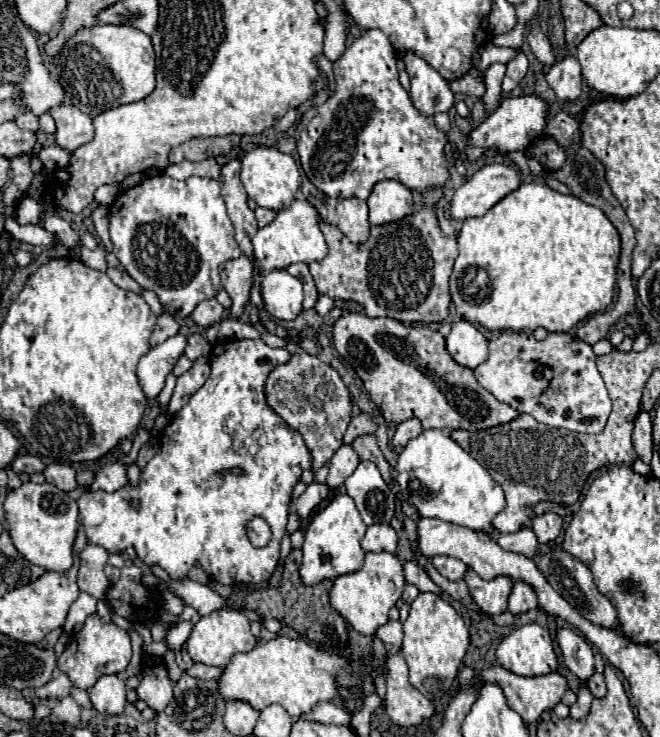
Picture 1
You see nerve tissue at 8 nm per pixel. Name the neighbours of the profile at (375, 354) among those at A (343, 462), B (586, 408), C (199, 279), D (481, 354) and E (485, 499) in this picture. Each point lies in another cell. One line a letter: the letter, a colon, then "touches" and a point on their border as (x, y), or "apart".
A: apart
B: touches (493, 394)
C: apart
D: touches (455, 359)
E: touches (437, 428)

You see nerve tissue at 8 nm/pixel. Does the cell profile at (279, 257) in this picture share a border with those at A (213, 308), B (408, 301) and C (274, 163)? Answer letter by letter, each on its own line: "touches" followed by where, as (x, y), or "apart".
A: apart
B: touches (325, 241)
C: touches (286, 207)

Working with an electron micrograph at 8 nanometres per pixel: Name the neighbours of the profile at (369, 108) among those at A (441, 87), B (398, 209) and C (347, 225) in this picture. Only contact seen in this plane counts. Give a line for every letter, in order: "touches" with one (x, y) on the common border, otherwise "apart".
A: touches (417, 108)
B: touches (389, 179)
C: touches (352, 197)

